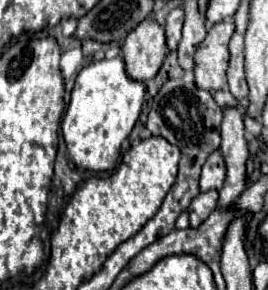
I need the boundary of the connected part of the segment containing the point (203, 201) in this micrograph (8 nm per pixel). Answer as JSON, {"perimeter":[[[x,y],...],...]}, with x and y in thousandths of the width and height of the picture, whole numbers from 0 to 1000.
{"perimeter":[[[810,655],[802,662],[765,662],[765,669],[743,669],[735,683],[713,690],[698,731],[705,731],[705,766],[720,786],[735,786],[802,717],[810,717]]]}

